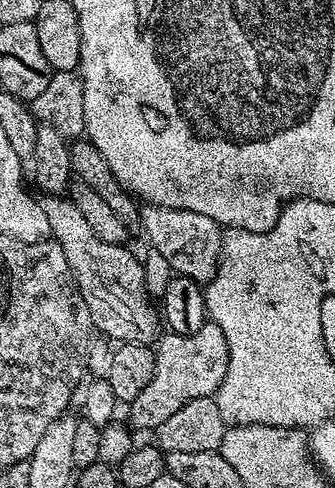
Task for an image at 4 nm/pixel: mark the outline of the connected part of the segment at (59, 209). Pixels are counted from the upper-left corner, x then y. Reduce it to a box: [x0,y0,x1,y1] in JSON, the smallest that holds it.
[40,193,160,343]

